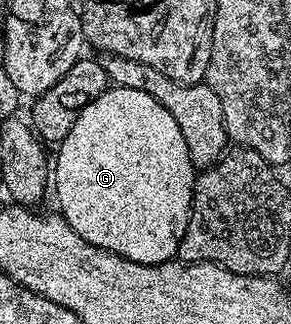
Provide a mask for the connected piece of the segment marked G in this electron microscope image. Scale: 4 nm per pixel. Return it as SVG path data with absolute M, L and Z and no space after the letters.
M111 85L96 100L92 100L76 116L76 124L72 124L72 132L68 132L66 139L57 147L58 159L52 162L52 194L58 197L57 209L64 221L78 233L88 244L96 248L104 248L113 254L124 256L136 264L158 266L161 262L171 261L178 253L178 245L188 228L190 219L190 205L194 199L194 179L196 171L190 163L188 144L184 144L184 136L180 136L180 124L172 120L172 112L164 108L164 104L157 102L148 92L136 92L136 88L124 88Z

